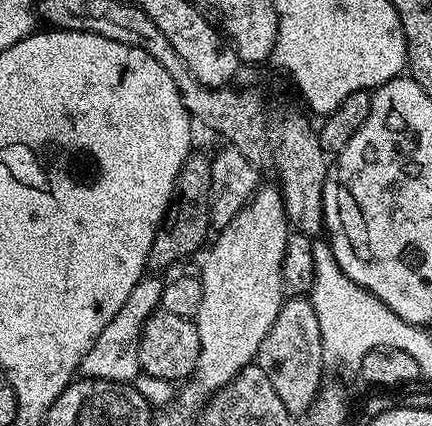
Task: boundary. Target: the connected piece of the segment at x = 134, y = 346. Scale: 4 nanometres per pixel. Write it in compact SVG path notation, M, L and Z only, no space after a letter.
M160 275L142 276L135 286L135 290L131 290L127 302L123 302L119 314L115 314L115 318L111 318L111 322L107 322L103 334L99 334L99 338L95 340L95 346L83 358L79 369L82 377L127 384L136 381L136 376L142 375L139 362L139 342L143 334L143 326L147 322L147 318L161 308L161 295L165 289L165 280L157 276Z

